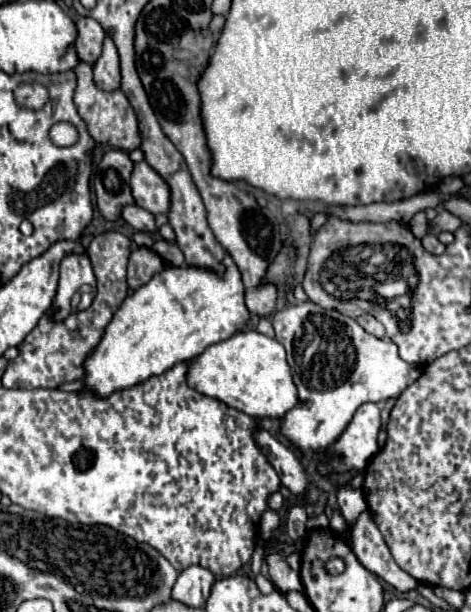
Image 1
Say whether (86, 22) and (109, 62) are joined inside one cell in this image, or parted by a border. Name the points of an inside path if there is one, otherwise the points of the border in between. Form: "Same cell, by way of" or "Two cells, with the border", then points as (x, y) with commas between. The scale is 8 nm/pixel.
Two cells, with the border (93, 66), (101, 58), (103, 43), (108, 34)

